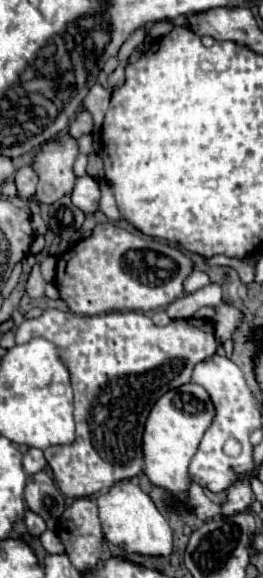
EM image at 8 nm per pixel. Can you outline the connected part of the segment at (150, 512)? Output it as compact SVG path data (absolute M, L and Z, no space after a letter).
M131 480L115 484L109 494L101 494L99 500L99 518L107 542L119 546L127 554L143 556L169 556L173 552L173 530L161 512L155 508L151 498Z

